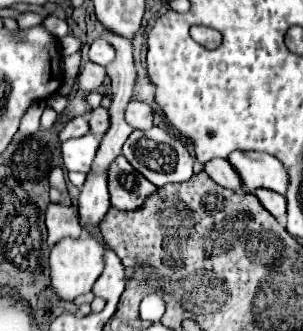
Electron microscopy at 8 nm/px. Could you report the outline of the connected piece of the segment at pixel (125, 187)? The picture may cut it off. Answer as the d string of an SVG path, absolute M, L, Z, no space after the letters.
M118 155L108 171L108 189L110 189L110 205L118 211L136 211L144 205L144 201L158 191L156 185L148 183L134 167Z

